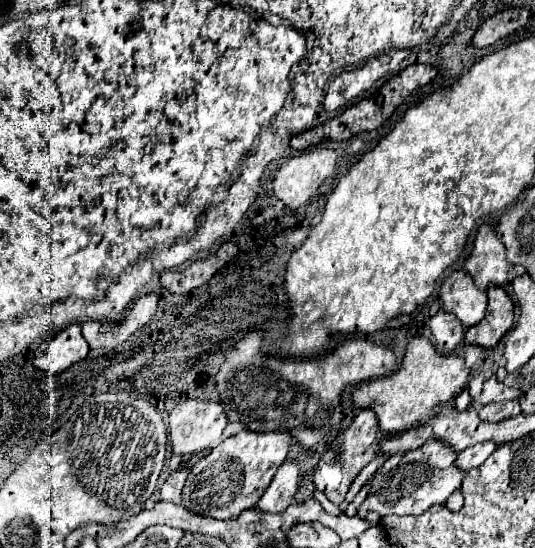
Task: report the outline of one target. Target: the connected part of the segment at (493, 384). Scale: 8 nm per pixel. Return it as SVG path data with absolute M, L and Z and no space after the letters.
M491 376L485 380L483 384L483 390L477 398L473 398L473 406L485 406L485 404L491 404L491 402L507 402L507 400L515 400L519 398L519 392L515 392L513 388L507 388L503 386L497 376Z

